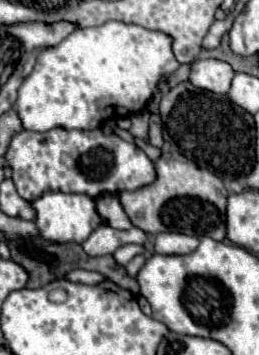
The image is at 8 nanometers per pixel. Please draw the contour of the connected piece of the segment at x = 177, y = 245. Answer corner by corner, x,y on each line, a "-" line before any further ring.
159,233
155,237
155,251
163,255
185,255
193,253
199,245
197,237
189,237
183,233

